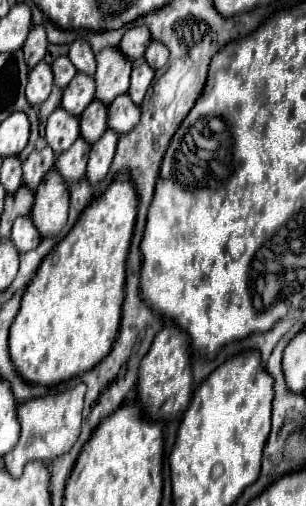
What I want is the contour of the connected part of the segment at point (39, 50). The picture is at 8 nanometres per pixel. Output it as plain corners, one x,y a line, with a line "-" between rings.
32,26
22,50
24,50
24,60
26,60
26,66
28,68
34,68
46,54
46,46
48,46
48,40
46,40
46,30
42,26

